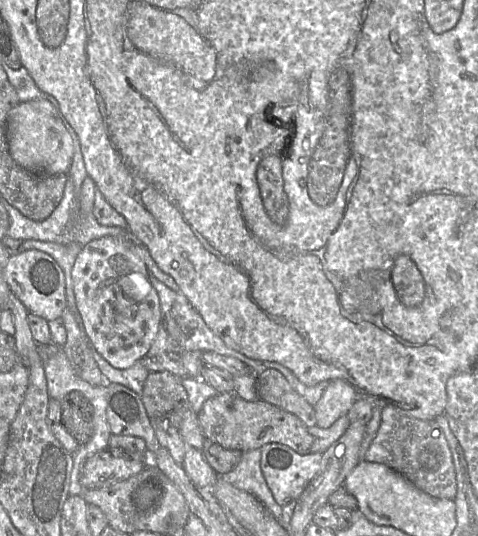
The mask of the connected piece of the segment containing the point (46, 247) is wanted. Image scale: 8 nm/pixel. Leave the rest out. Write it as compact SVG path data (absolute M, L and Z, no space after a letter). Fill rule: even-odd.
M29 239L22 242L17 252L26 250L39 250L50 255L61 267L65 274L65 293L67 300L67 307L69 307L75 317L76 323L82 332L82 336L86 336L85 328L81 315L76 307L75 294L72 280L72 269L76 258L83 246L76 241L69 241L68 243L56 243L50 241L41 241L36 239Z

